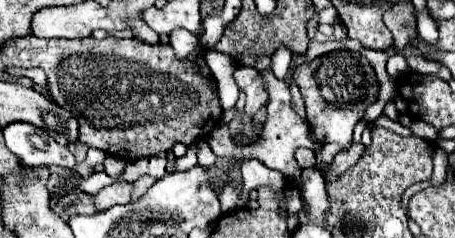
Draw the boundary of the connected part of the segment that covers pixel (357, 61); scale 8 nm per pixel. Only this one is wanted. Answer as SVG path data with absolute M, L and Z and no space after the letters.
M331 51L307 65L299 65L293 73L307 109L307 121L321 145L337 143L341 151L353 145L353 127L363 111L377 101L379 81L361 51Z

